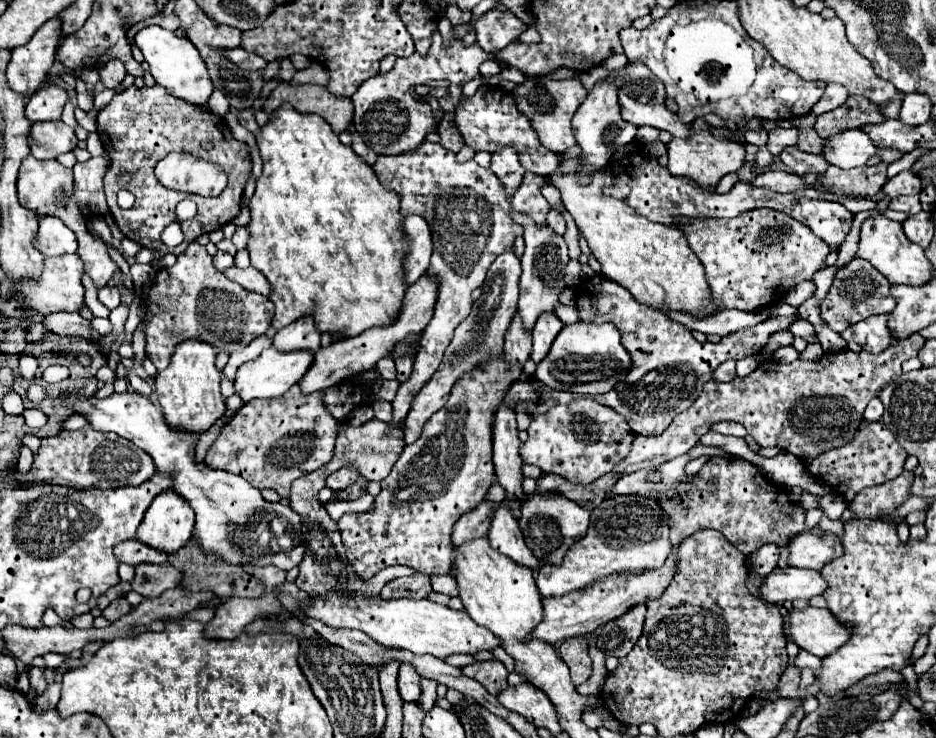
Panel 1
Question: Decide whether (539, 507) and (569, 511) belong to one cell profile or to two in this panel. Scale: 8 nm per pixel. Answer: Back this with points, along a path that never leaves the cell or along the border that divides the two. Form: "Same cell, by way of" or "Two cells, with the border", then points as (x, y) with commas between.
Same cell, by way of (554, 507)

